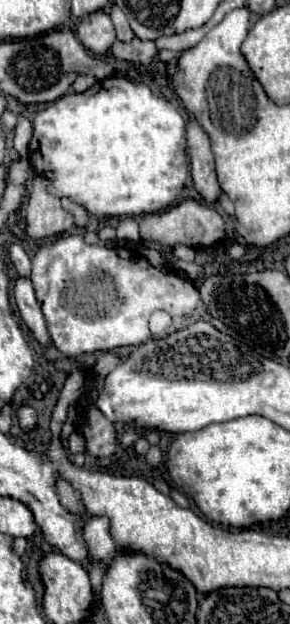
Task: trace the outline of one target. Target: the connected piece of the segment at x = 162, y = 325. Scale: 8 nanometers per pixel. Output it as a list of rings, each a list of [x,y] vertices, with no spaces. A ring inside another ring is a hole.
[[[158,311],[154,313],[149,320],[149,329],[152,335],[158,338],[165,338],[170,335],[174,330],[173,322],[168,313],[165,311]]]

